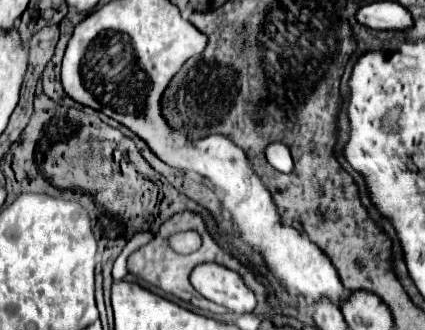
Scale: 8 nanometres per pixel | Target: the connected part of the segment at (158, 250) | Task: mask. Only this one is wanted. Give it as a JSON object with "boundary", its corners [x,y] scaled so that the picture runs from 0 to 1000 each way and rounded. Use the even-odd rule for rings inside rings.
{"boundary":[[[433,639],[433,645],[414,645],[414,652],[400,658],[391,676],[381,676],[381,688],[376,688],[376,700],[367,706],[367,718],[362,718],[348,742],[329,748],[325,761],[315,761],[315,767],[301,779],[301,827],[315,833],[315,839],[329,839],[329,845],[339,845],[339,852],[348,852],[348,858],[362,864],[362,870],[376,870],[381,882],[391,882],[391,888],[400,888],[400,894],[409,894],[409,900],[419,900],[419,906],[428,906],[428,912],[442,912],[442,918],[452,918],[452,924],[461,924],[461,930],[471,930],[471,936],[485,936],[485,942],[494,942],[494,948],[527,948],[532,936],[522,936],[518,924],[508,924],[508,918],[499,918],[499,912],[485,912],[485,906],[480,906],[475,894],[466,894],[466,882],[442,858],[447,821],[452,821],[461,803],[489,797],[489,791],[504,791],[504,797],[513,797],[513,803],[527,803],[527,809],[555,815],[555,821],[560,821],[560,815],[574,815],[574,803],[565,803],[565,791],[555,791],[551,779],[532,773],[532,767],[508,742],[508,730],[504,730],[504,724],[494,718],[494,706],[485,700],[485,682],[480,682],[480,670],[475,670],[471,652],[447,645],[447,639]],[[424,700],[466,700],[471,718],[475,718],[475,748],[471,748],[466,761],[447,767],[447,773],[424,773],[424,767],[414,767],[414,761],[395,742],[395,724],[400,724],[400,712],[424,706]]]}

